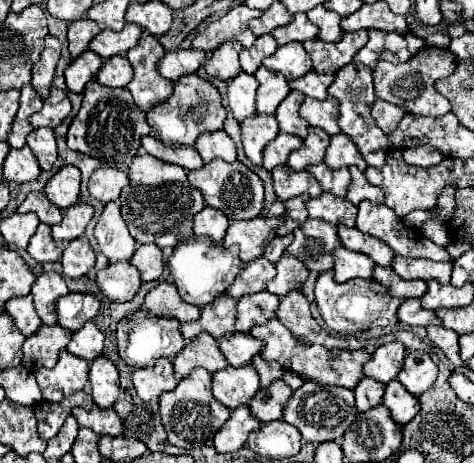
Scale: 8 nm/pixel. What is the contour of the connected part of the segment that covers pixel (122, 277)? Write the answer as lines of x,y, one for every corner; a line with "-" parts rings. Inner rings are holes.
129,261
111,263
97,271
97,287
111,301
129,301
139,291
139,271

